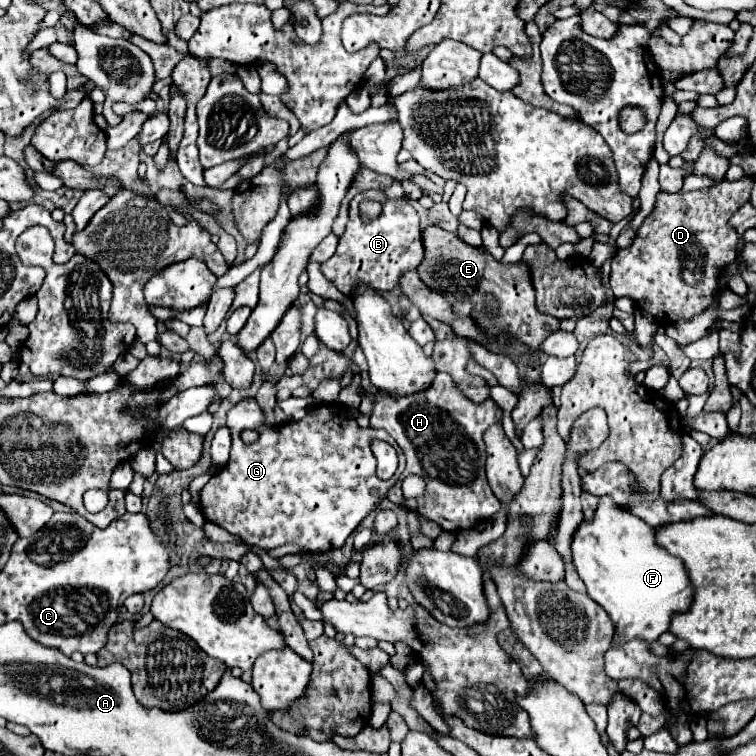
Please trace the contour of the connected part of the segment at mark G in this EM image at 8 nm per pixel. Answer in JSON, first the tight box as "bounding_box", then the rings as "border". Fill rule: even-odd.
{"bounding_box":[199,399,405,553],"border":[[[245,399],[237,403],[227,415],[227,427],[233,435],[231,457],[227,465],[217,471],[199,491],[199,507],[205,519],[223,527],[231,535],[241,537],[245,543],[265,551],[271,551],[285,543],[299,543],[309,553],[327,553],[343,547],[345,539],[377,507],[377,503],[387,495],[389,487],[395,485],[405,469],[405,455],[399,445],[395,445],[393,437],[389,437],[389,433],[371,427],[361,429],[353,419],[345,415],[345,411],[347,409],[339,405],[313,407],[301,423],[287,423],[281,429],[269,429],[263,425],[263,411],[259,409],[257,401]],[[245,429],[257,429],[259,439],[255,443],[243,443],[239,435]],[[373,439],[389,443],[399,455],[399,467],[395,475],[387,481],[381,481],[375,475],[377,461],[371,453]]]}

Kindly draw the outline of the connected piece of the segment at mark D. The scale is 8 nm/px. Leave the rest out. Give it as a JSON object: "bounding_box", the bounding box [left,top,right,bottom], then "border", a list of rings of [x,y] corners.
{"bounding_box":[609,177,753,325],"border":[[[745,177],[699,191],[659,191],[655,207],[637,229],[633,243],[617,249],[611,257],[609,285],[613,295],[629,297],[661,325],[693,319],[707,307],[715,307],[713,291],[719,273],[735,261],[739,243],[739,235],[729,225],[729,217],[749,201],[751,187],[753,179]]]}

